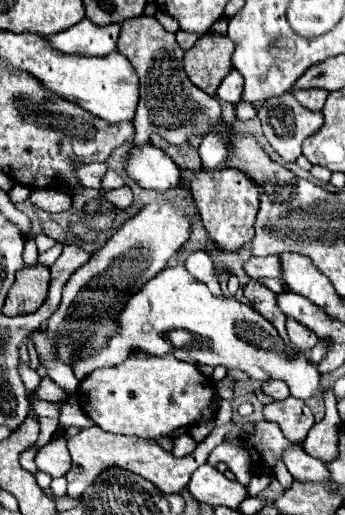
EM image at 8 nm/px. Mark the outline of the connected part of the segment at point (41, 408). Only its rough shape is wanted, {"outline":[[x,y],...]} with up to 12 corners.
{"outline":[[27,392],[38,417],[59,417],[64,402],[34,400]]}

